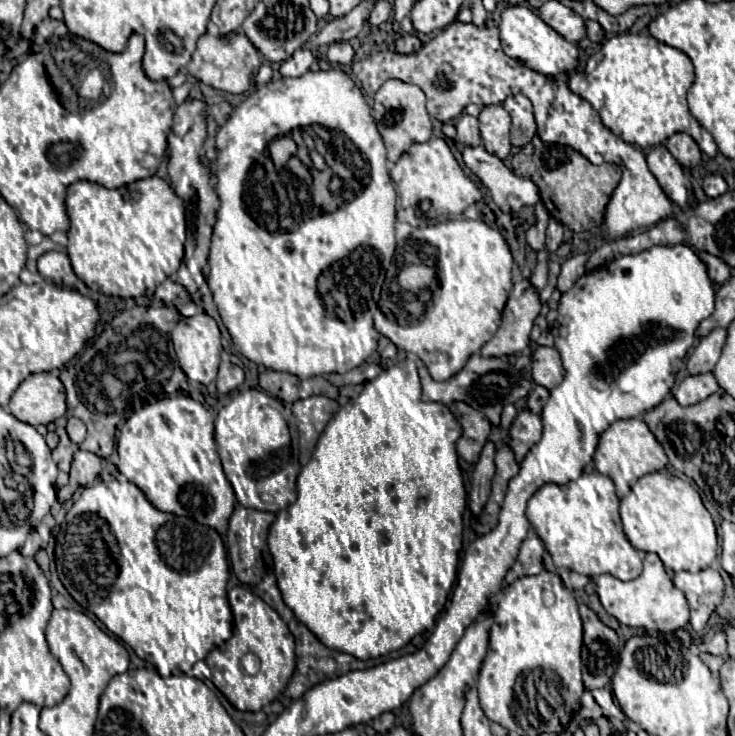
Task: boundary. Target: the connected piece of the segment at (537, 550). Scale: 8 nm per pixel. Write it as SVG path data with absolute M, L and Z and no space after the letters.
M530 536L522 542L518 560L506 574L506 582L512 584L516 578L530 576L530 574L540 574L544 570L542 564L542 554L544 554L544 545L538 536Z

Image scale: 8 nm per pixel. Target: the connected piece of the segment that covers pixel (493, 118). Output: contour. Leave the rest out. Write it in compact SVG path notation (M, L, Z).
M484 106L480 116L480 134L486 152L504 160L510 154L510 114L502 106Z

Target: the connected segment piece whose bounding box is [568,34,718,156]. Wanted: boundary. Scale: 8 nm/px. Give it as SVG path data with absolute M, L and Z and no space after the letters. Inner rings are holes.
M618 34L618 36L608 38L602 50L590 56L586 68L568 78L570 90L582 96L596 110L602 124L624 142L638 144L642 148L652 148L652 146L662 144L666 138L670 138L676 132L686 132L696 140L696 144L700 146L704 154L714 156L718 152L712 134L706 128L702 128L700 122L688 110L686 92L694 82L694 66L682 50L672 48L664 42L658 42L650 34Z

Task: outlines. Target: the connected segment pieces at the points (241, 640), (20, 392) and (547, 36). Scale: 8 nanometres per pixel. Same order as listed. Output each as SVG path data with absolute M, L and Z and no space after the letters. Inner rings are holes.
M236 586L229 590L228 602L232 608L234 631L232 638L223 647L214 649L206 656L206 664L212 672L209 680L225 710L224 702L228 702L237 710L258 712L262 706L270 704L288 684L296 668L295 638L278 612L248 587Z
M52 372L30 374L12 394L8 410L26 424L50 424L66 412L66 392Z
M510 6L502 12L502 22L500 22L500 40L504 52L526 64L528 68L544 74L544 76L560 76L568 74L570 70L576 70L578 66L578 48L570 42L566 42L556 30L552 30L548 24L544 24L530 8L526 6Z

